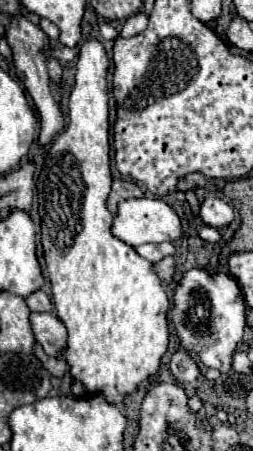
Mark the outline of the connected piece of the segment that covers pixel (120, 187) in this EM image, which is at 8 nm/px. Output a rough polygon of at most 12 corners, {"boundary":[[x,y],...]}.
{"boundary":[[127,179],[113,181],[107,209],[113,213],[117,203],[143,197],[137,183]]}

